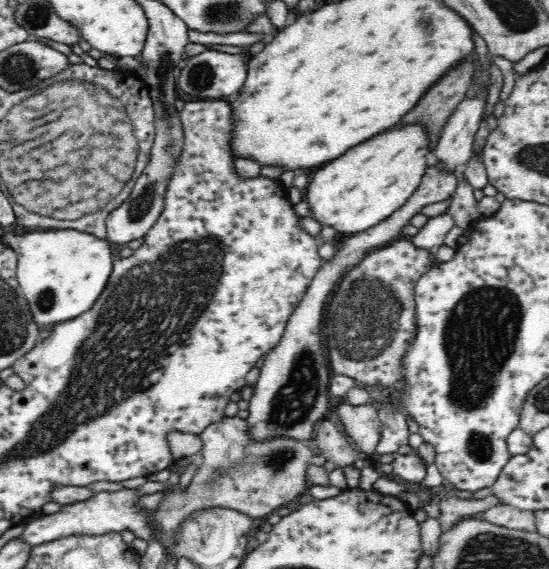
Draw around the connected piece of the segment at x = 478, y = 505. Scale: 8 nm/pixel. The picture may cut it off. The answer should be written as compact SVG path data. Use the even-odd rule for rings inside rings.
M443 484L439 488L439 494L441 495L440 509L442 511L439 519L445 532L463 518L469 518L480 511L487 511L501 503L499 497L493 494L480 499L459 499L451 496Z

